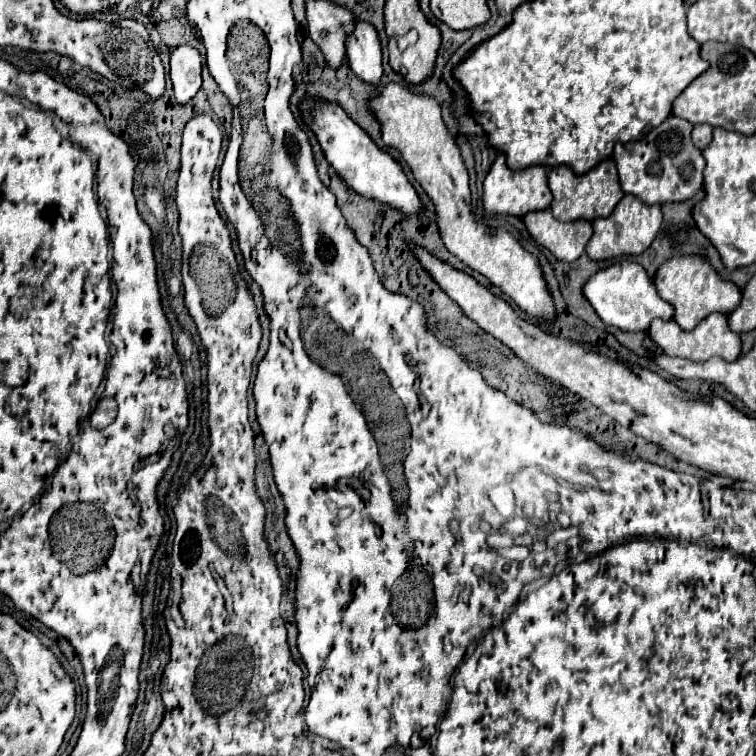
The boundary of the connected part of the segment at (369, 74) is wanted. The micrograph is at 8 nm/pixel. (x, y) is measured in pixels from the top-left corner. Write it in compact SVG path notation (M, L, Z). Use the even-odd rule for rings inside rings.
M357 22L353 36L347 40L347 64L365 84L377 86L383 76L379 36L371 24Z

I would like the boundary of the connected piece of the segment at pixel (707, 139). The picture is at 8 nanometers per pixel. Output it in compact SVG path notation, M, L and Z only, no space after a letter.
M699 124L699 126L693 128L693 142L695 142L695 146L697 146L699 150L707 148L707 146L711 144L711 140L713 140L713 126L709 126L709 124Z

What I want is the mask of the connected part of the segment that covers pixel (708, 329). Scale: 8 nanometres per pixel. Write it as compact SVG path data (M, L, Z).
M713 312L711 316L707 316L705 320L701 320L691 332L679 328L673 320L653 320L651 322L651 328L649 328L649 336L653 338L653 342L657 346L661 346L661 350L667 354L667 356L675 356L675 358L687 358L691 362L707 362L709 358L713 356L719 356L727 362L733 362L739 358L741 354L741 340L739 340L739 334L731 332L729 328L729 322L727 322L727 316L721 314L721 312Z

